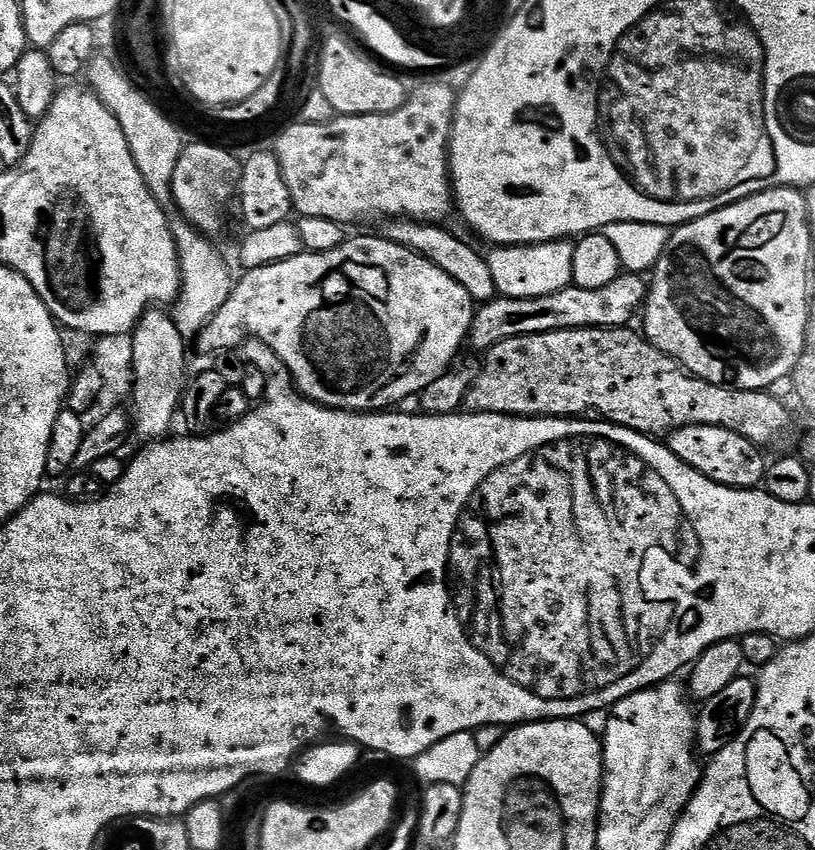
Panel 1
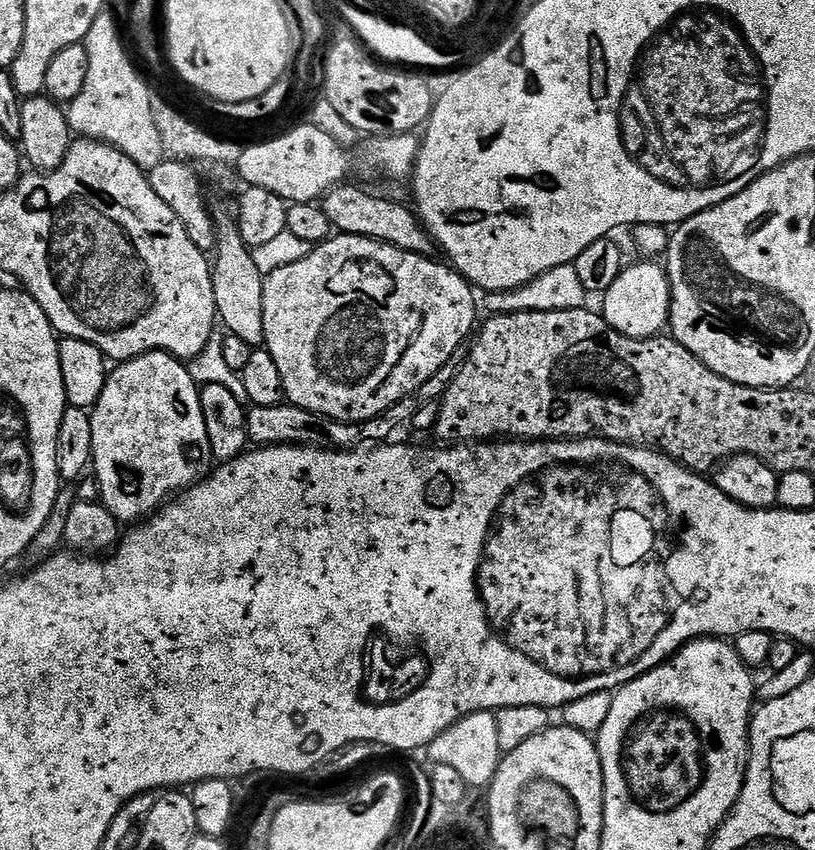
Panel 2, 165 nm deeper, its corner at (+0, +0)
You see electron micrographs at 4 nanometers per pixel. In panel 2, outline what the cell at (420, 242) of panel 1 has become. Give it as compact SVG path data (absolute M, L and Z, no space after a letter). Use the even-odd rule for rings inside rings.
M345 182L332 187L332 189L323 196L322 207L326 218L330 218L333 229L337 233L346 236L365 236L371 240L381 240L384 244L389 244L395 248L401 248L407 252L417 252L419 256L428 256L434 248L434 241L428 235L420 222L419 216L411 207L399 204L396 200L387 200L384 196L371 196L368 192L363 192L360 188L355 188L352 182Z

